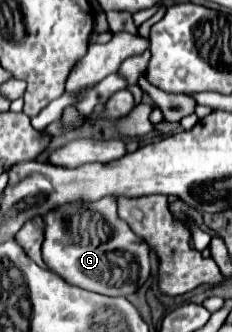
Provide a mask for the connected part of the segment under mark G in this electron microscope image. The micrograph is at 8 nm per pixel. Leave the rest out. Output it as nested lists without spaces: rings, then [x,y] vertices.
[[[105,196],[97,202],[69,202],[49,210],[43,216],[45,240],[43,260],[69,284],[103,296],[135,294],[151,276],[149,244],[141,240],[117,214],[117,196]]]

